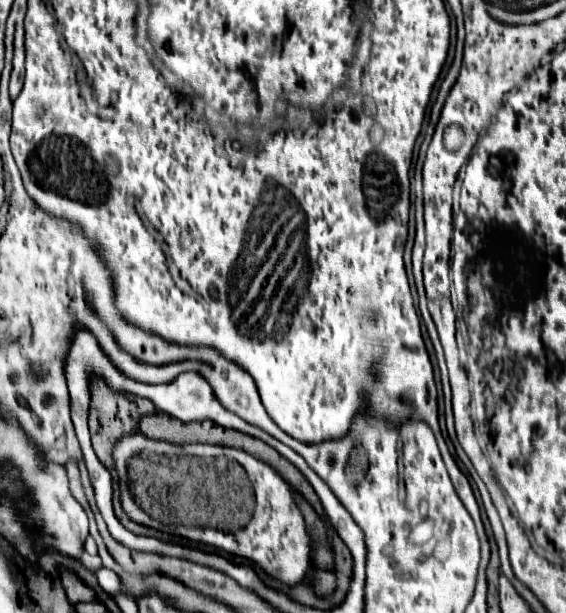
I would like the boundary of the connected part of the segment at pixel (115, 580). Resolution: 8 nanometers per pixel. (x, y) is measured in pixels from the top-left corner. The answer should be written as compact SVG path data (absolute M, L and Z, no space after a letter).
M98 568L98 570L94 570L94 576L96 576L96 580L98 580L98 584L100 584L102 590L116 590L116 592L122 592L120 578L118 578L112 570L108 570L108 568Z

